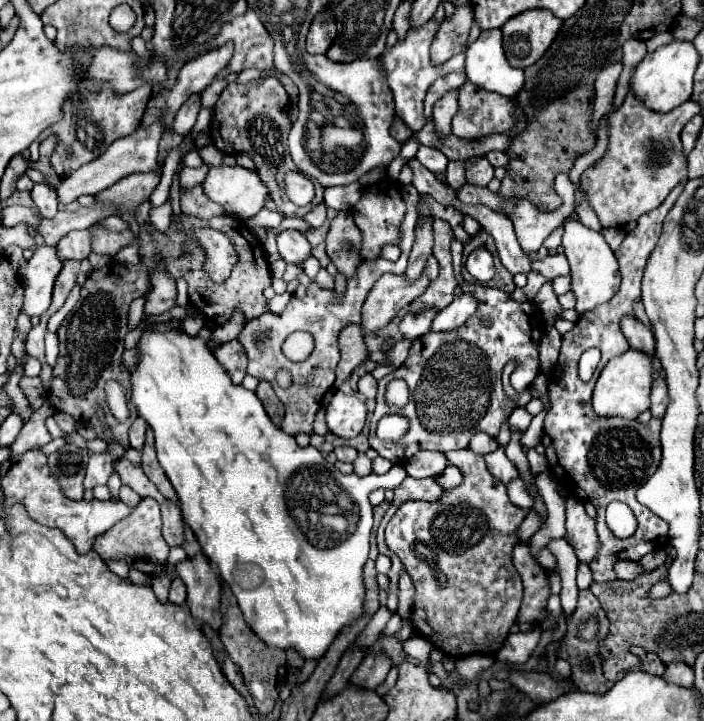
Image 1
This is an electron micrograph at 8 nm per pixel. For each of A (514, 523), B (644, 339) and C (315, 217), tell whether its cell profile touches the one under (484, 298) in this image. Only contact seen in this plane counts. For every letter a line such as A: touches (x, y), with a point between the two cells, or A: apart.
A: touches (456, 449)
B: apart
C: apart

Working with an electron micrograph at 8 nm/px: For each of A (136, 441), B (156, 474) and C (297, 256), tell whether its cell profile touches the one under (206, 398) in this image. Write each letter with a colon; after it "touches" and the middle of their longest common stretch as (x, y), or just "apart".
A: touches (144, 421)
B: touches (161, 466)
C: apart

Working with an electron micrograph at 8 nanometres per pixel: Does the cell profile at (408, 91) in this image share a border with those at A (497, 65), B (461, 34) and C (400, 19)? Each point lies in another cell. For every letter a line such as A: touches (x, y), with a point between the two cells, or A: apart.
A: touches (465, 61)
B: touches (429, 52)
C: touches (406, 35)

